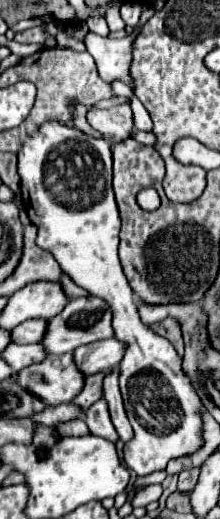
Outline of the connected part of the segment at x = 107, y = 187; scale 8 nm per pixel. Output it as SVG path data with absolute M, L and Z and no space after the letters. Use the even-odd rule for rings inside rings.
M45 122L39 128L39 134L23 144L17 158L23 206L31 224L37 226L37 246L49 250L77 286L109 304L113 310L115 338L127 344L125 356L119 364L119 386L135 438L123 446L125 466L137 476L147 476L157 470L165 470L167 462L173 458L195 454L203 446L201 398L189 376L183 372L183 360L175 352L173 344L141 322L133 290L129 290L129 282L125 282L125 274L119 264L117 234L121 218L111 186L109 144L61 122ZM71 192L105 192L105 198L87 208L71 208L63 200L63 196L73 196Z

